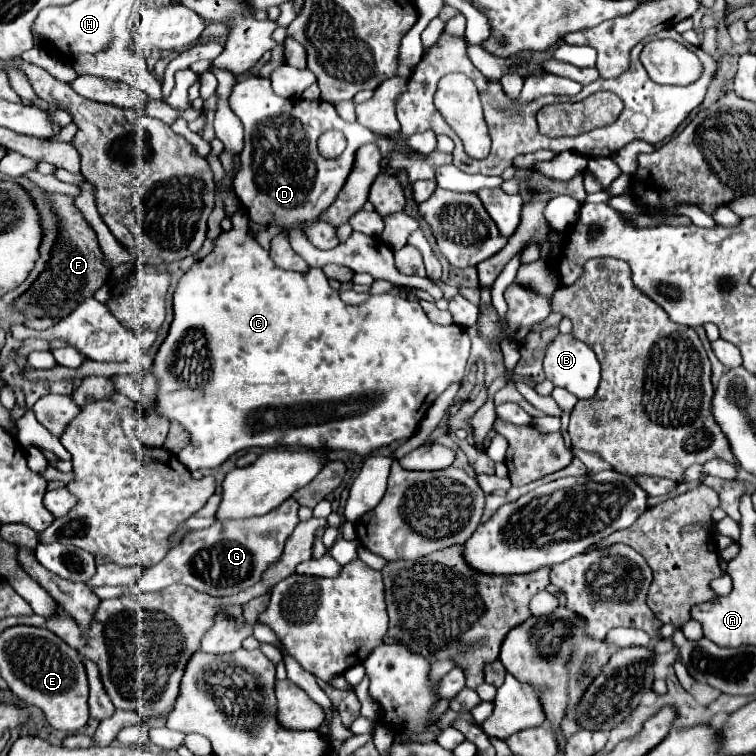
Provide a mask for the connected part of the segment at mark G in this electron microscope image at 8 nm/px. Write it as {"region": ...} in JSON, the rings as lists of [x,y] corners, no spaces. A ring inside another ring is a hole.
{"region":[[[290,497],[282,507],[270,511],[270,515],[250,517],[250,519],[226,519],[216,521],[214,525],[198,531],[186,531],[184,537],[172,551],[154,567],[146,569],[142,577],[128,589],[128,595],[138,591],[158,591],[172,583],[190,585],[202,593],[212,597],[228,597],[236,595],[254,583],[258,583],[264,571],[274,565],[282,551],[286,539],[292,535],[298,525],[298,503]]]}

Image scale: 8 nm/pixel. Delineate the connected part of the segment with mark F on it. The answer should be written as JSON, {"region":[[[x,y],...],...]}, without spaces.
{"region":[[[54,193],[52,195],[52,205],[60,217],[62,225],[62,235],[52,251],[52,259],[48,269],[40,275],[40,279],[32,285],[30,291],[26,291],[18,301],[16,309],[22,311],[26,317],[66,317],[82,299],[92,297],[96,289],[100,289],[108,275],[110,269],[104,265],[104,255],[100,251],[100,245],[96,241],[94,229],[84,221],[82,213],[74,207],[74,199],[68,195]]]}

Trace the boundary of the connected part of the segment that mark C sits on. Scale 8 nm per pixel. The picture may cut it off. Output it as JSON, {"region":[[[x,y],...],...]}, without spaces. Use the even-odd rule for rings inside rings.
{"region":[[[240,209],[232,217],[232,231],[222,233],[216,247],[200,263],[188,269],[174,293],[174,321],[170,333],[160,345],[154,359],[154,375],[160,381],[160,393],[154,401],[154,413],[166,417],[168,421],[178,421],[190,433],[190,445],[184,447],[182,463],[190,469],[212,469],[222,465],[230,455],[250,449],[250,447],[302,447],[302,449],[346,449],[362,457],[370,455],[374,449],[390,445],[392,441],[410,439],[418,423],[422,421],[426,409],[434,399],[444,393],[452,383],[462,383],[466,371],[466,359],[470,355],[470,337],[460,325],[436,325],[432,323],[418,299],[400,297],[396,293],[382,293],[370,297],[362,305],[346,305],[340,301],[338,291],[328,285],[322,269],[310,269],[306,273],[286,271],[274,265],[268,251],[264,251],[256,239],[248,233],[248,213]]]}

